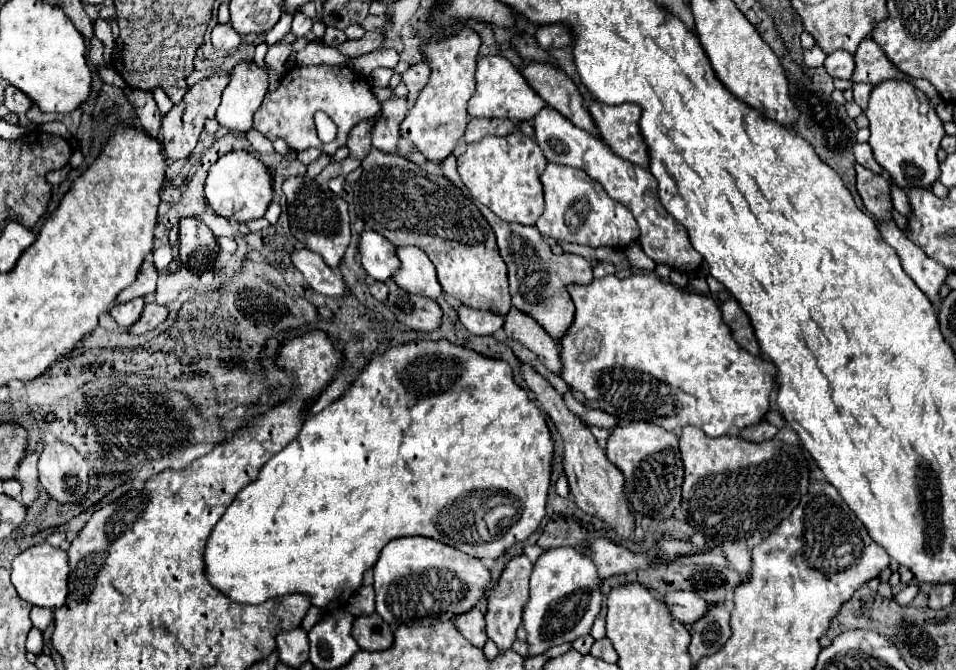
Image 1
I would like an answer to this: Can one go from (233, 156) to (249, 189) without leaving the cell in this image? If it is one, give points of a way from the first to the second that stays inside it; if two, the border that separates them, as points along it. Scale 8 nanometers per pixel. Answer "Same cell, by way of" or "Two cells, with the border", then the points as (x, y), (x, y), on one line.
Same cell, by way of (238, 183)

